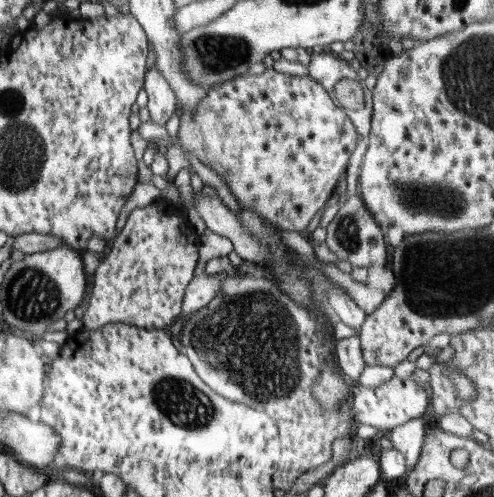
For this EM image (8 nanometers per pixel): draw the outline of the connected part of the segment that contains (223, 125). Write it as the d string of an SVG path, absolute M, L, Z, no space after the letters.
M268 69L260 75L245 75L236 76L232 80L228 80L222 84L218 84L208 90L206 97L198 102L198 106L194 110L184 110L179 114L180 126L177 137L186 149L190 150L198 160L206 164L212 170L215 170L225 180L232 194L238 202L246 205L248 209L258 213L262 219L266 219L268 223L276 225L276 227L283 230L297 231L304 230L314 218L315 214L320 210L326 208L325 204L336 191L338 181L342 176L345 176L350 159L350 153L354 151L356 143L360 135L356 132L354 125L350 118L344 112L332 96L324 88L308 76L289 76L280 74L273 69Z

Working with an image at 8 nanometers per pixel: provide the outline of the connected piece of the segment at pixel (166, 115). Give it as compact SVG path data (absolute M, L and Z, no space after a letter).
M155 68L146 70L143 89L148 93L147 109L152 122L165 125L174 113L179 112L178 98Z

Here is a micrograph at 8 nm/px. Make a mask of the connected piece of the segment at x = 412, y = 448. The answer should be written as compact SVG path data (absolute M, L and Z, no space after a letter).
M416 417L400 426L390 433L390 442L393 448L404 454L406 458L406 475L414 468L422 453L422 443L426 435L426 420Z

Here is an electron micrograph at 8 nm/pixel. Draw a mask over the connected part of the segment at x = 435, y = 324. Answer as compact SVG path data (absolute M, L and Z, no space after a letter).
M396 286L393 292L369 315L360 328L362 358L365 365L382 365L395 367L402 360L408 358L408 354L418 347L427 347L430 339L438 333L446 332L450 336L459 335L476 330L478 318L474 316L453 316L448 318L432 318L422 316L412 310L408 304L404 304L404 290L402 286Z

